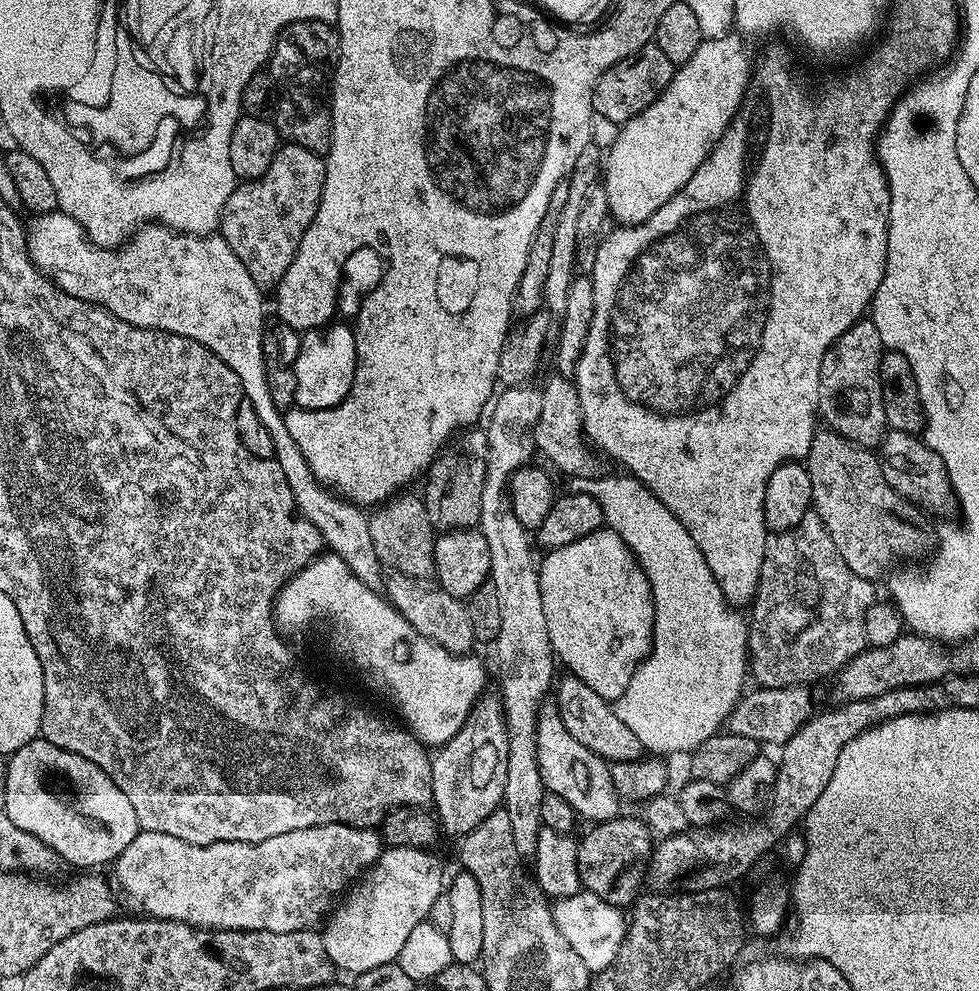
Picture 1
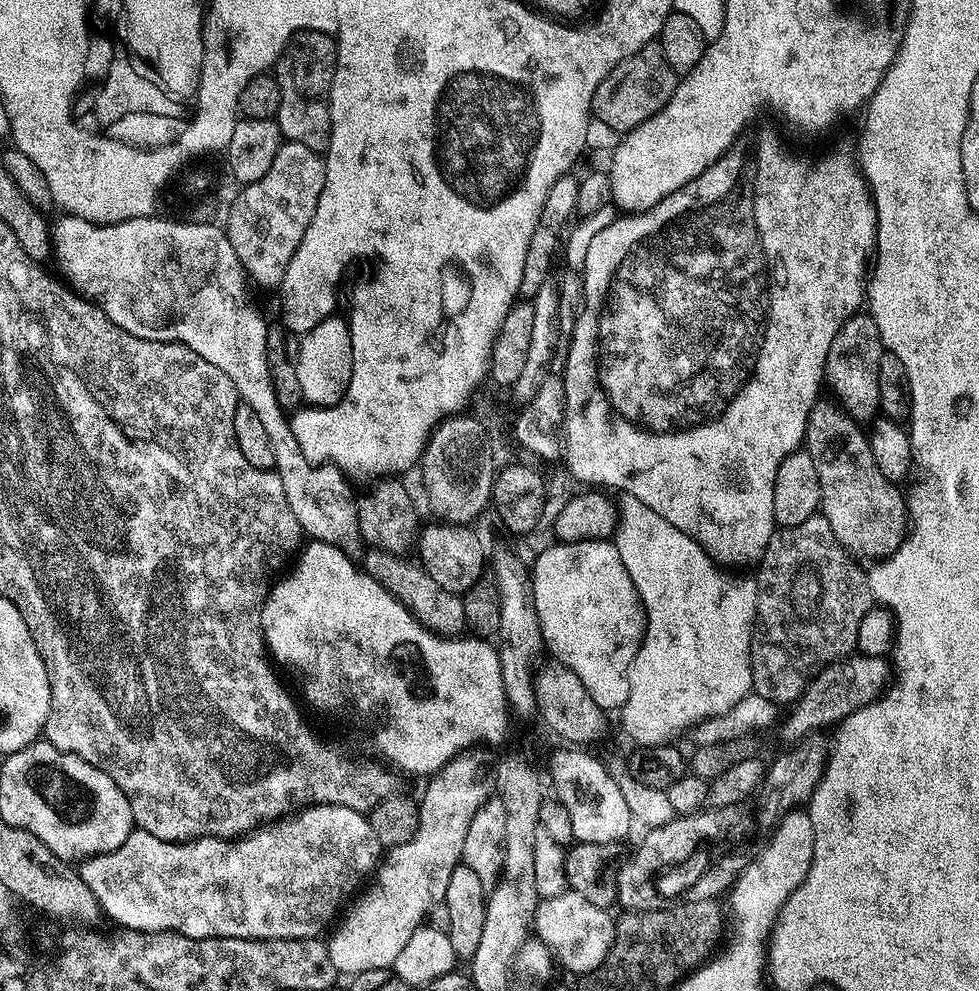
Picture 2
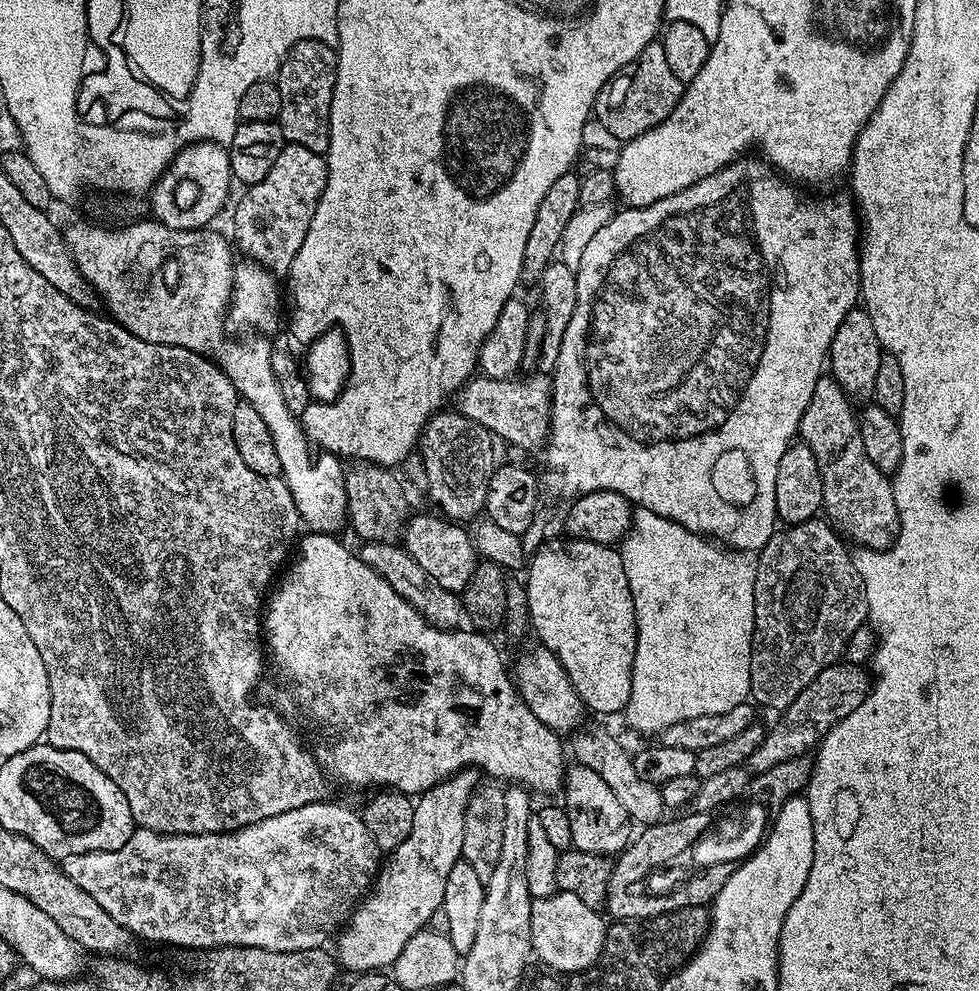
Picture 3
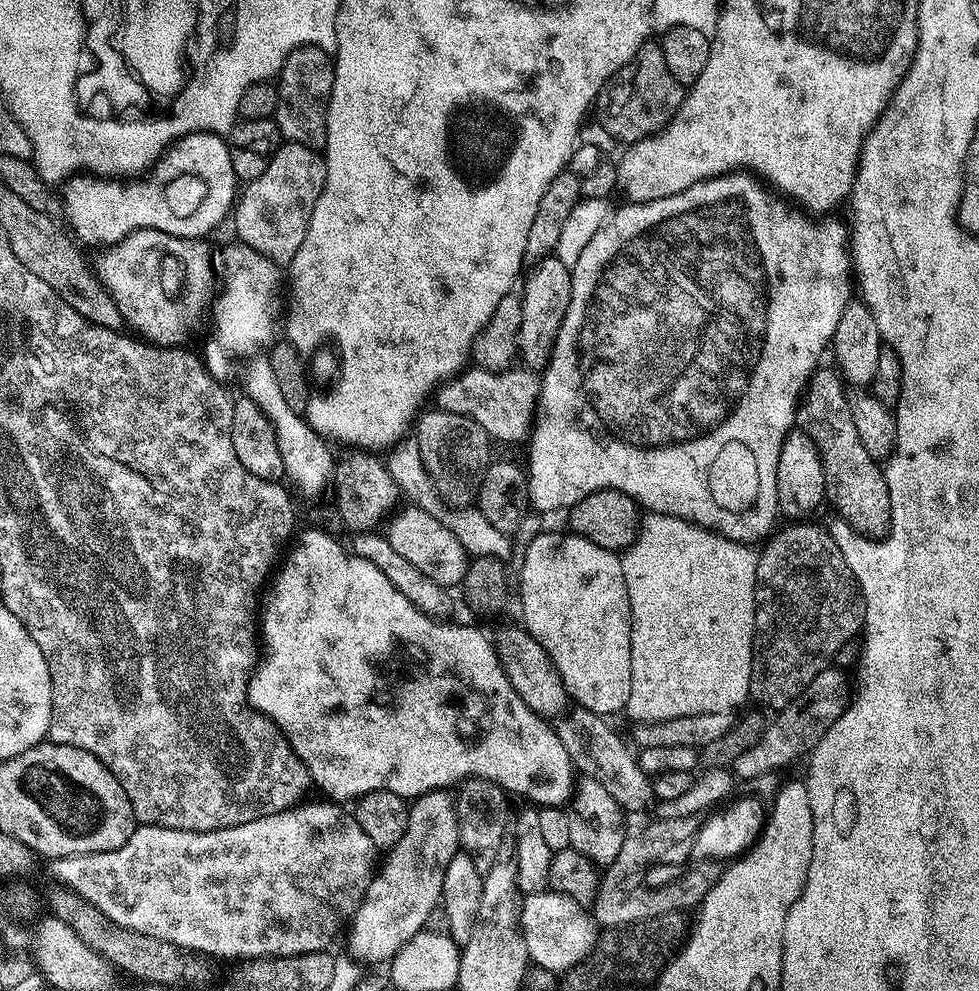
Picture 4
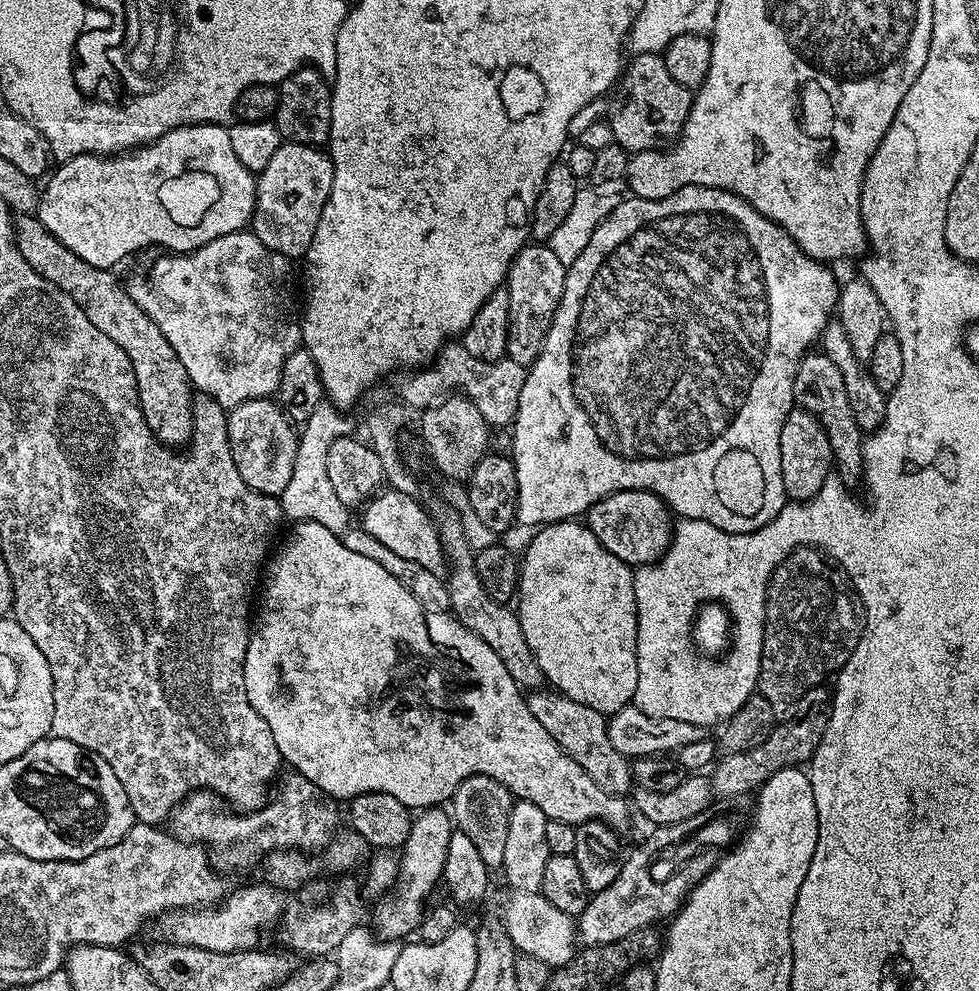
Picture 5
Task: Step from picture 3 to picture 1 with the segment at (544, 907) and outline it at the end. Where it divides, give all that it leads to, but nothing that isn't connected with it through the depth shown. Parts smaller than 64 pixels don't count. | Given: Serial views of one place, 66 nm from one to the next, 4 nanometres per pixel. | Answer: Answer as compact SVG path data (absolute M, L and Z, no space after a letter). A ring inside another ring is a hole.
M583 890L567 896L564 900L552 904L552 917L562 934L562 938L572 947L574 954L582 958L589 973L601 972L618 954L624 941L626 916L621 909L610 902L602 902L598 894Z

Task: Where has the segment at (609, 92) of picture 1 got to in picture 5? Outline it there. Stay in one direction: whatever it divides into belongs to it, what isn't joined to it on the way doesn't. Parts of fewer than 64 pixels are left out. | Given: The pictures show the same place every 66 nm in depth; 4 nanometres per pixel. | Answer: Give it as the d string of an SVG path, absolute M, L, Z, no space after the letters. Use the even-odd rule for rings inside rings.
M641 52L631 58L633 60L629 64L627 61L626 67L615 85L614 93L616 92L616 97L613 98L612 105L608 108L607 124L613 131L615 143L622 145L629 154L667 149L669 145L680 139L680 131L684 129L684 123L690 114L690 106L694 95L693 89L674 82L670 70L666 70L663 55L654 52Z

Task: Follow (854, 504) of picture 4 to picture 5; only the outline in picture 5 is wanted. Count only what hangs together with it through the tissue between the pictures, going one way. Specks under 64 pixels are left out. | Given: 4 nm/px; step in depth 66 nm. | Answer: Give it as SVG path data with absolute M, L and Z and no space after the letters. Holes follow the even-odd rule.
M809 351L800 360L796 371L792 398L795 407L813 412L822 430L826 430L826 438L830 438L832 447L832 463L835 471L844 478L859 477L864 462L862 429L856 425L854 410L850 410L850 401L846 399L846 382L842 378L842 370L838 370L838 366L834 366L834 362L830 362L830 358L826 358L823 352Z

